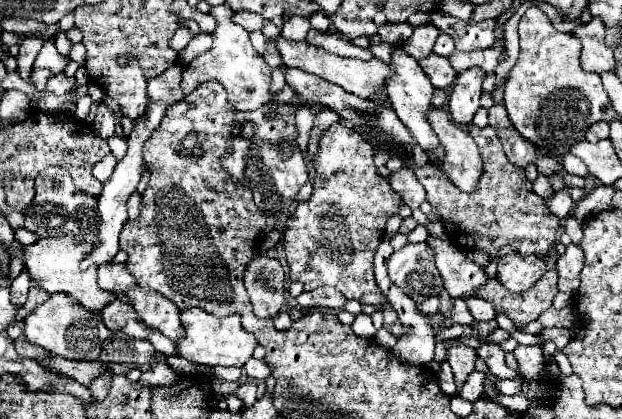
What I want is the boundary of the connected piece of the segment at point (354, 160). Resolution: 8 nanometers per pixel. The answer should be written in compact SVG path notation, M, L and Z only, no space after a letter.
M340 123L322 133L318 157L314 157L312 163L316 169L312 195L306 203L296 207L282 237L292 281L300 281L304 291L332 285L342 291L346 299L356 299L374 307L386 305L384 327L390 329L394 337L406 335L406 329L398 323L398 315L394 315L394 309L378 289L372 269L374 251L384 237L386 221L396 215L402 205L400 195L396 195L388 181L378 175L372 145L354 129L346 129Z

